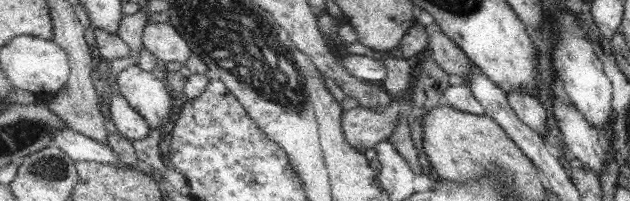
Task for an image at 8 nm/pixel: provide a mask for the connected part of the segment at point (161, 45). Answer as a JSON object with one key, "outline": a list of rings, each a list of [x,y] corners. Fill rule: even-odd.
{"outline":[[[168,21],[148,22],[143,33],[143,44],[156,59],[166,63],[178,61],[185,65],[193,56],[190,44]]]}

